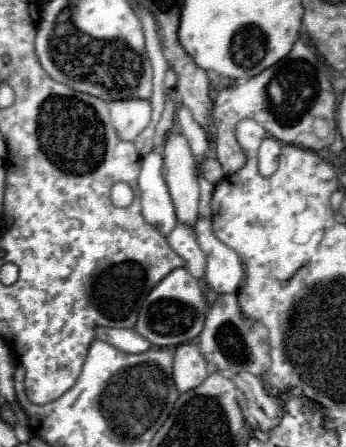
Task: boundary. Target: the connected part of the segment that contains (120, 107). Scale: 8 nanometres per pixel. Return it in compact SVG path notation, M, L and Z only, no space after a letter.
M141 98L109 102L111 120L119 138L135 140L137 134L151 122L151 102Z

